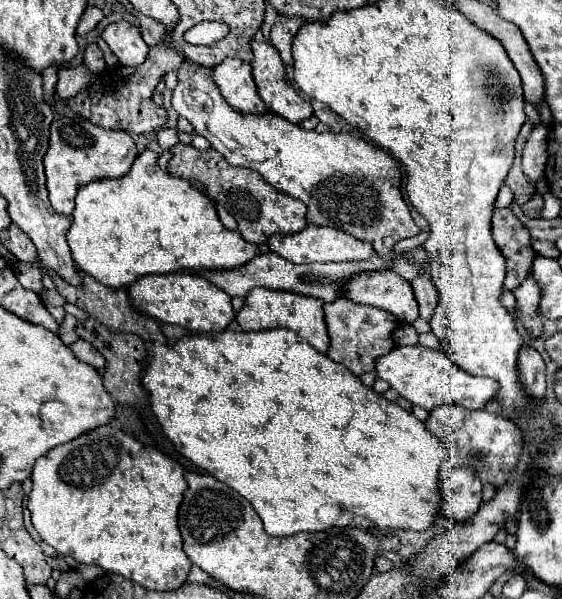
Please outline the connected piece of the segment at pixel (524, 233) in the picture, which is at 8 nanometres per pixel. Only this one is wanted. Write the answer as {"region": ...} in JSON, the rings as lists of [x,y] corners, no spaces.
{"region":[[[510,207],[494,209],[492,215],[492,235],[498,249],[506,257],[506,279],[504,289],[516,289],[528,275],[532,261],[536,257],[528,227],[512,213]]]}

